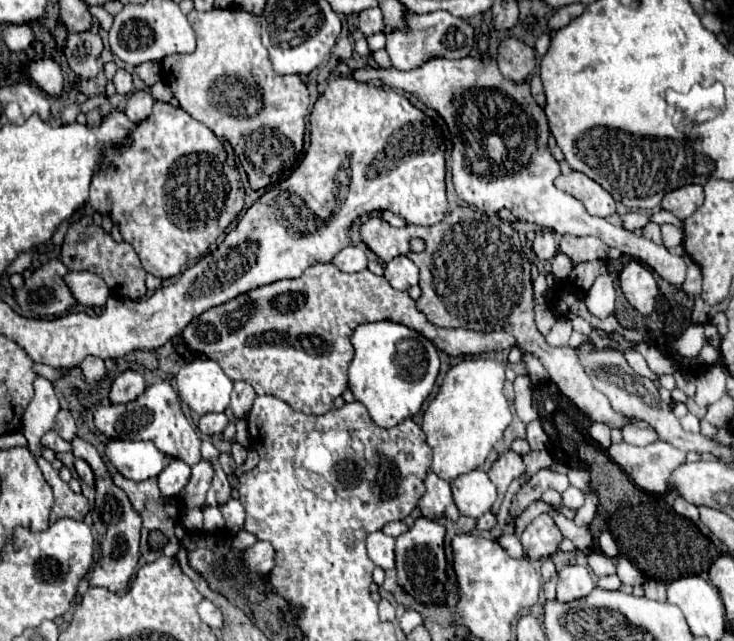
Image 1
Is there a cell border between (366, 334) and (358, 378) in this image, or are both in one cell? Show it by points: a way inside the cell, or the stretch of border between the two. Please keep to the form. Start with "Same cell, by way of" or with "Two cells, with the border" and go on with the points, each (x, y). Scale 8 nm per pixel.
Same cell, by way of (380, 341), (371, 363)

